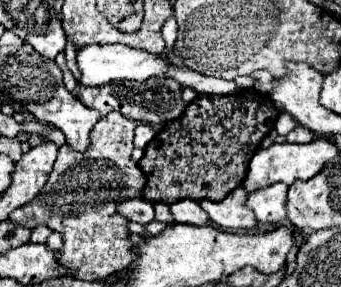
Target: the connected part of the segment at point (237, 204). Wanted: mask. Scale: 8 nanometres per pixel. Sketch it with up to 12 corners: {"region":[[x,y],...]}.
{"region":[[243,188],[221,202],[201,200],[211,222],[221,228],[255,228],[243,208]]}

